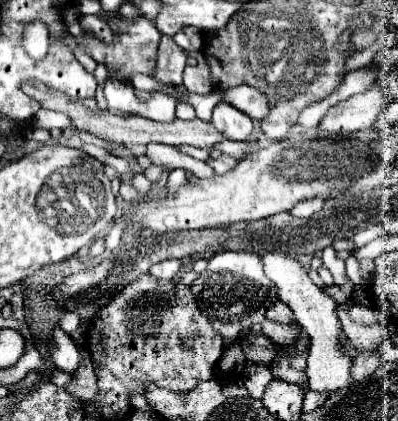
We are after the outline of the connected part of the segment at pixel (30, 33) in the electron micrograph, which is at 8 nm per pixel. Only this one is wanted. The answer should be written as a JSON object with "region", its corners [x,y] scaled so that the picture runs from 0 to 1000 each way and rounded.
{"region":[[[75,52],[55,71],[55,114],[65,119],[70,133],[85,143],[106,143],[121,124],[121,100],[126,100],[126,71],[106,52]]]}

